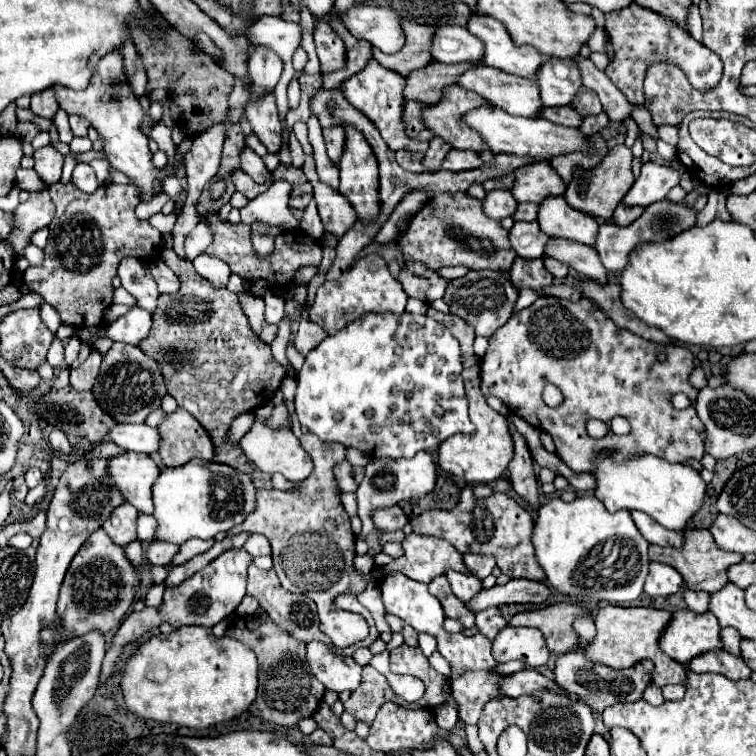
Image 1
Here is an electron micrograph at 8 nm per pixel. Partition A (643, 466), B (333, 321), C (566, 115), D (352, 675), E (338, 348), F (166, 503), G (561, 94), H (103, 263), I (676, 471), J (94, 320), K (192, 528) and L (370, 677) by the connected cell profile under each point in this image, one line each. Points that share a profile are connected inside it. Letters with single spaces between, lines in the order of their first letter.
A I
B
C
D
E
F K
G
H J
L

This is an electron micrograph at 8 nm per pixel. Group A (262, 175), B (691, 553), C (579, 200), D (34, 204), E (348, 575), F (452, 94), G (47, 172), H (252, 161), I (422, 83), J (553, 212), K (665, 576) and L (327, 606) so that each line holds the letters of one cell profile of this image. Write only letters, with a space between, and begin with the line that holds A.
A H
B
C
D
E L
F
G
I
J
K

